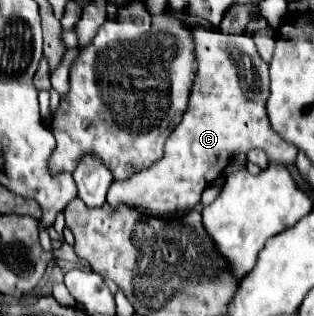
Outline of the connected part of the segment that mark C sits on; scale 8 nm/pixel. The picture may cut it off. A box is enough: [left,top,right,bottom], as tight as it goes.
[107,29,297,217]

